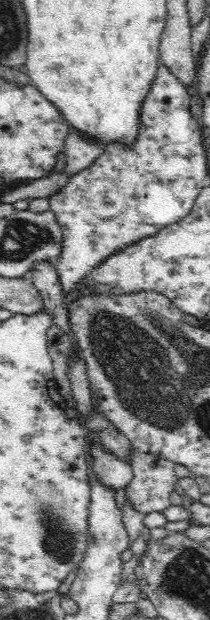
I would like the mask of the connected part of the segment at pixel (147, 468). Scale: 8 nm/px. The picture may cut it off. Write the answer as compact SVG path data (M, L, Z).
M134 450L131 453L131 479L124 485L126 494L135 508L147 510L165 509L177 497L173 463L155 454Z

